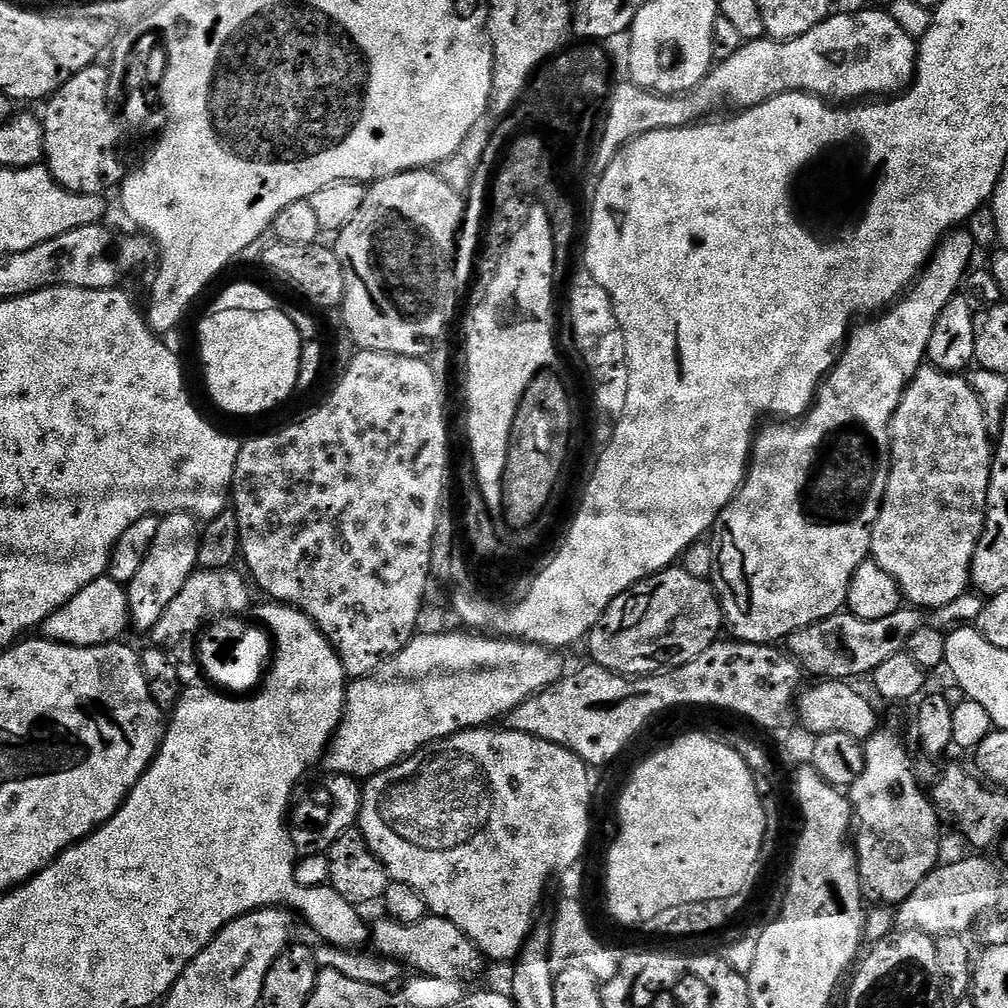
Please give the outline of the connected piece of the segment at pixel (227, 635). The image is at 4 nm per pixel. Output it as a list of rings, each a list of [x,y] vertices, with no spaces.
[[[225,614],[212,622],[198,642],[200,662],[213,681],[213,685],[234,694],[253,691],[263,679],[267,664],[272,656],[272,642],[269,635],[244,621],[243,617]]]

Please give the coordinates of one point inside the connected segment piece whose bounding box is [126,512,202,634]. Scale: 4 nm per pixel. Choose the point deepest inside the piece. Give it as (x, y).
(172, 560)

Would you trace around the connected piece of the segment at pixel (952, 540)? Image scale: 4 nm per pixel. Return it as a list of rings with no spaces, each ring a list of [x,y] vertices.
[[[922,366],[917,370],[904,401],[900,403],[899,415],[899,419],[892,426],[892,469],[888,479],[888,489],[884,495],[884,504],[880,507],[880,513],[874,522],[870,556],[878,562],[878,566],[882,566],[882,570],[886,570],[898,582],[903,599],[909,605],[925,610],[935,610],[954,602],[960,595],[969,591],[972,582],[974,550],[978,546],[978,538],[984,529],[984,511],[988,509],[986,498],[992,473],[994,440],[993,437],[988,437],[989,415],[985,412],[984,404],[980,401],[979,394],[972,388],[970,380],[955,372],[944,372],[941,368]]]

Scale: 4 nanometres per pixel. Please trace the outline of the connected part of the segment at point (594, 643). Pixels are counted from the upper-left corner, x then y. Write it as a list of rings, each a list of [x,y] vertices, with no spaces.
[[[681,566],[664,569],[647,576],[630,590],[626,590],[602,614],[602,618],[592,627],[586,637],[591,663],[602,666],[611,672],[623,676],[655,676],[658,672],[666,672],[680,668],[686,662],[694,662],[698,654],[702,654],[711,644],[721,639],[725,627],[724,607],[720,604],[717,589],[704,578],[696,578],[688,574]]]

